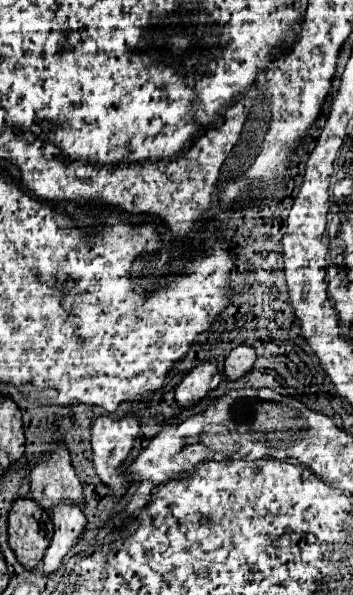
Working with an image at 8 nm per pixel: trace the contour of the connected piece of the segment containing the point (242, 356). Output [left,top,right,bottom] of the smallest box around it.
[224,344,256,382]

